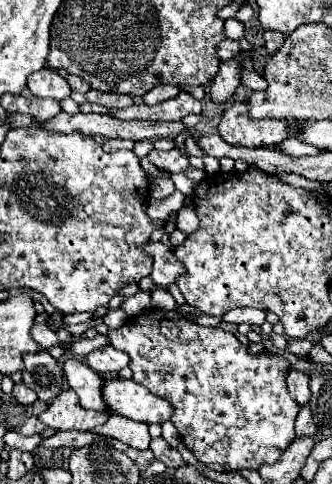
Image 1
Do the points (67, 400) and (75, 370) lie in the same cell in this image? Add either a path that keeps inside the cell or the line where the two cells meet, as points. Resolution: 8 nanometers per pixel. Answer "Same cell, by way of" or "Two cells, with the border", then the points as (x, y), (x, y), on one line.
Two cells, with the border (67, 387), (71, 387), (77, 393), (77, 396), (79, 397), (81, 406), (83, 406), (83, 408), (98, 410), (101, 412), (108, 411)

